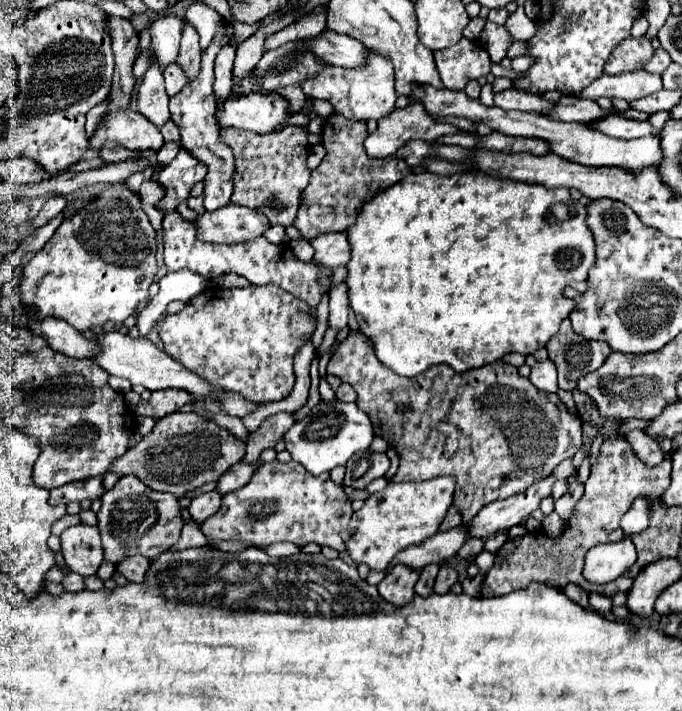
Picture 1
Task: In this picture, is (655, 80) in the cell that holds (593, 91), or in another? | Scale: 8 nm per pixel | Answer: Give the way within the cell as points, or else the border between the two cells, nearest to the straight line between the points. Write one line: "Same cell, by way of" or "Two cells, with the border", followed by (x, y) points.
Same cell, by way of (624, 82)

